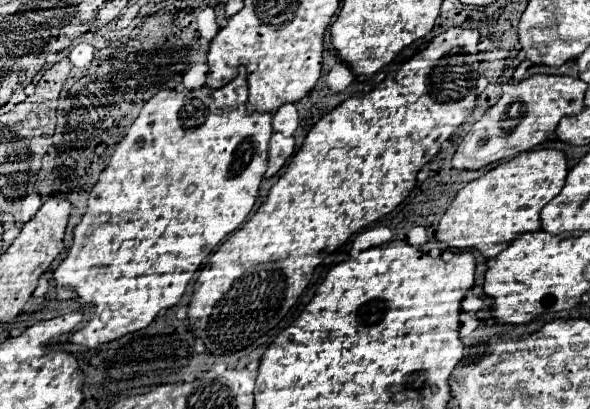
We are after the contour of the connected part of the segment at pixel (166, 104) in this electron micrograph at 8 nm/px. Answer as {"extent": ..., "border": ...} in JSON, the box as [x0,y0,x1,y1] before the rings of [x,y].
{"extent":[53,68,273,348],"border":[[[243,68],[239,72],[239,76],[223,88],[213,90],[213,88],[203,86],[199,90],[189,90],[189,92],[159,90],[151,100],[145,102],[141,114],[137,116],[137,120],[133,122],[133,126],[129,128],[125,138],[117,144],[109,164],[105,166],[105,170],[101,172],[97,184],[93,186],[91,194],[89,194],[89,206],[87,206],[81,222],[73,230],[73,246],[69,248],[67,258],[53,272],[53,280],[55,280],[55,286],[57,286],[57,300],[65,302],[65,300],[75,298],[79,304],[91,304],[95,308],[91,320],[79,332],[75,332],[71,338],[67,338],[67,342],[73,342],[73,344],[79,344],[79,346],[85,346],[85,348],[97,348],[101,344],[109,344],[113,340],[123,338],[125,334],[147,328],[161,310],[173,308],[181,300],[181,296],[183,296],[189,280],[193,278],[195,270],[199,270],[199,266],[207,260],[207,256],[213,254],[217,250],[217,246],[231,232],[235,232],[245,222],[245,218],[251,214],[251,210],[255,206],[255,200],[257,200],[259,184],[261,184],[263,174],[265,174],[267,146],[269,146],[269,136],[271,134],[273,134],[271,116],[265,116],[261,112],[255,112],[255,114],[247,112],[247,80],[245,80],[245,70]]]}

